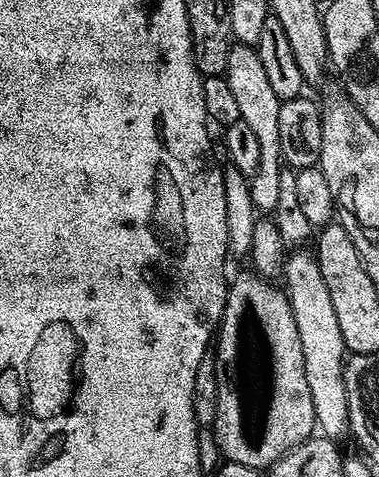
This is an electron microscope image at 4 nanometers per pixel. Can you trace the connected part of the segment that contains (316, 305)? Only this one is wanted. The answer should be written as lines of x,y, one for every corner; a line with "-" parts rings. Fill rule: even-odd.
296,251
287,256
284,262
283,280
287,286
291,309
294,311
294,321
298,328
298,339
301,340
303,366
306,367
306,384
310,387
310,399
314,399
314,415
316,429
331,441
343,442
343,437
349,436
348,427
348,396
344,382
344,366
346,364
347,349
339,330
338,319
335,316
334,303
331,302
330,291
326,288
321,269
315,258
306,251

